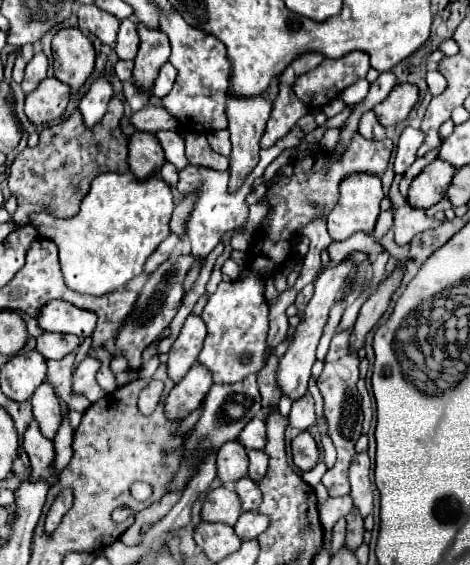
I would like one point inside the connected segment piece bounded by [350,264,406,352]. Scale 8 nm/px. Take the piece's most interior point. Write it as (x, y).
(375, 306)

